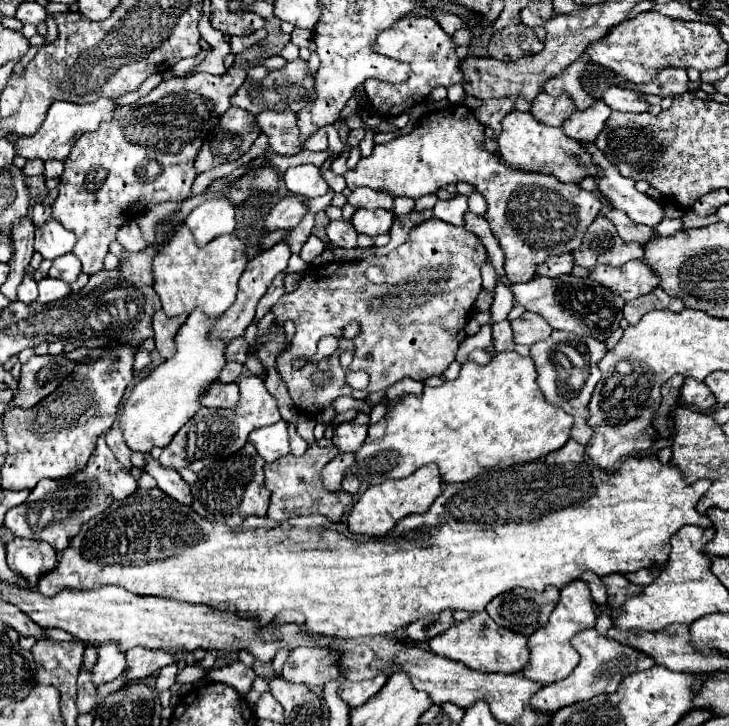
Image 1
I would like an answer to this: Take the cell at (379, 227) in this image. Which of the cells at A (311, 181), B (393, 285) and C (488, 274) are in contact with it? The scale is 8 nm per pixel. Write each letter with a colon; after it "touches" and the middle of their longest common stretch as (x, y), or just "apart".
A: apart
B: apart
C: apart

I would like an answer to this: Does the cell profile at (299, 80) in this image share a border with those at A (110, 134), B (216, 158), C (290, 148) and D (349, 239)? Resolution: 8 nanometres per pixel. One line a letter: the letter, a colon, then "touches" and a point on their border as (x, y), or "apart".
A: touches (234, 92)
B: touches (244, 109)
C: touches (275, 110)
D: apart

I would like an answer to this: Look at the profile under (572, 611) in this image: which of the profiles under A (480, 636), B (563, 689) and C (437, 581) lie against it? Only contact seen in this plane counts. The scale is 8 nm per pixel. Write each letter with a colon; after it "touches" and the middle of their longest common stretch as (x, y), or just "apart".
A: touches (529, 654)
B: touches (576, 652)
C: touches (570, 582)

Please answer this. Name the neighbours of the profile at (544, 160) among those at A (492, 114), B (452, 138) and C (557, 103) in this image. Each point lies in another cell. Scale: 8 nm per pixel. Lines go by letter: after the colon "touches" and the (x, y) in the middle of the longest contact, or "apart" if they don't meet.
A: touches (500, 123)
B: touches (536, 170)
C: touches (542, 121)

